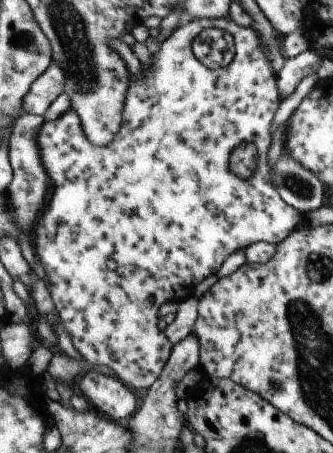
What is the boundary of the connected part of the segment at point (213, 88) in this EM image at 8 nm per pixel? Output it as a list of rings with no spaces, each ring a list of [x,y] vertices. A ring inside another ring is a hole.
[[[230,17],[181,22],[163,41],[159,51],[153,55],[153,59],[153,66],[141,65],[142,79],[133,76],[124,107],[124,125],[111,145],[97,147],[90,142],[85,134],[80,115],[72,107],[56,120],[46,121],[38,137],[45,167],[49,172],[50,180],[53,181],[53,189],[50,190],[50,200],[47,202],[46,209],[42,211],[38,219],[33,244],[51,285],[53,301],[59,310],[61,321],[69,330],[73,343],[83,358],[93,368],[108,371],[119,377],[133,391],[151,388],[160,379],[172,357],[175,345],[168,338],[168,334],[157,327],[157,321],[159,321],[157,313],[161,305],[169,302],[180,304],[193,297],[196,287],[210,275],[217,274],[230,255],[259,242],[280,244],[297,229],[297,225],[303,219],[308,218],[279,195],[269,175],[271,171],[269,149],[273,141],[272,125],[283,99],[278,90],[278,76],[275,75],[272,63],[264,51],[260,35],[253,28],[246,28],[235,23]],[[246,143],[254,143],[258,156],[256,162],[258,169],[247,179],[239,177],[231,169],[233,151]]]

